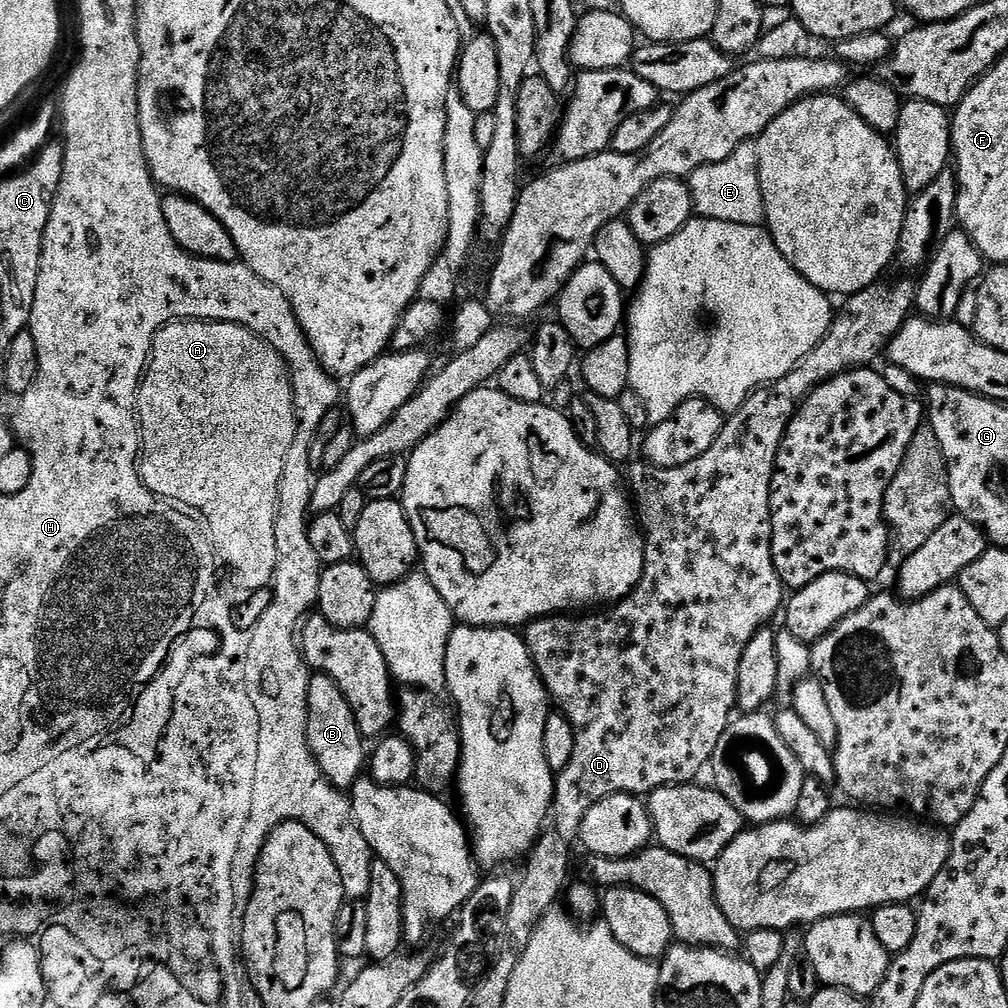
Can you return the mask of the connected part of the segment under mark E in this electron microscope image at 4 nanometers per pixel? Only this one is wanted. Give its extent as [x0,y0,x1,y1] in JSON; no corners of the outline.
[686,143,765,226]

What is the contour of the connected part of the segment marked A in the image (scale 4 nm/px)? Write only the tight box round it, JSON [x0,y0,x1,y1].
[136,320,296,593]

